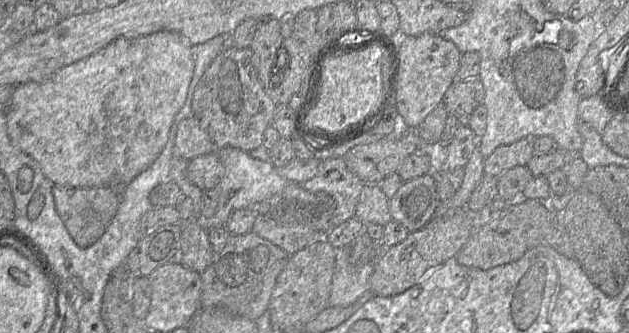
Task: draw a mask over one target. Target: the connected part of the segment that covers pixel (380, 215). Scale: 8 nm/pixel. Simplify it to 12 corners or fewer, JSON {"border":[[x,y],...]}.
{"border":[[379,184],[364,185],[355,216],[365,225],[391,221]]}

